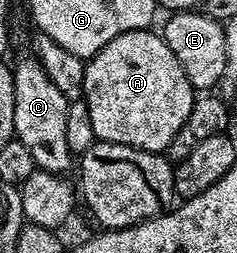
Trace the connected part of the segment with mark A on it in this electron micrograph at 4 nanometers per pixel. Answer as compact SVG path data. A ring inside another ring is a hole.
M153 29L124 32L113 38L100 52L86 62L86 71L82 77L81 97L88 104L88 116L92 120L92 132L100 142L128 144L141 150L155 152L169 151L172 136L180 132L184 120L188 120L188 112L192 112L192 104L196 97L194 85L184 76L184 68L180 68L180 60L172 56L172 48L164 41L161 33Z

